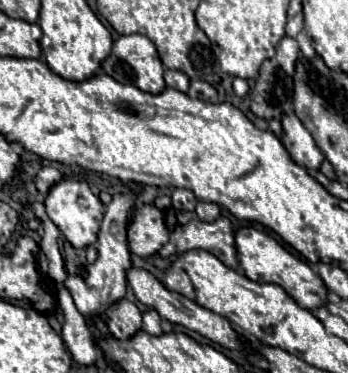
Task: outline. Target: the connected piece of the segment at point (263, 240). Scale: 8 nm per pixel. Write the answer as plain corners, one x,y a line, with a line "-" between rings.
241,228
235,234
235,244
237,244
237,256
239,256
239,264
245,270
247,278
255,280
255,282
271,282
271,284
279,284
281,288
285,288
287,294
291,294
303,308
307,310
317,310
319,306
327,306
327,288
321,280
319,274
315,274
307,262
299,260
297,256
289,254
275,238
271,238
269,234
257,230
257,228

